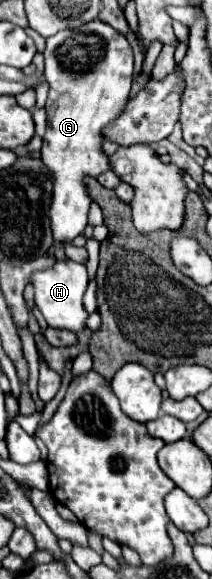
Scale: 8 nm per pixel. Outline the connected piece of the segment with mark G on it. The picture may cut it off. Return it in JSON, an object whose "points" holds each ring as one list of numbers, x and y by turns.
{"points":[[94,19,84,27,58,31,46,39,44,77,50,85,46,115,48,129,42,145,42,161,54,173,54,195,50,205,54,241,72,241,88,225,92,199,86,193,84,177,98,177,110,169,102,153,102,129,120,115,130,97,134,57,128,39]]}

